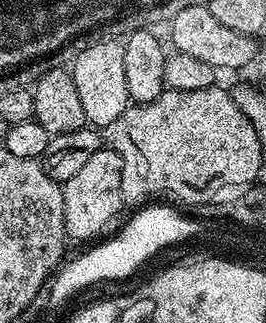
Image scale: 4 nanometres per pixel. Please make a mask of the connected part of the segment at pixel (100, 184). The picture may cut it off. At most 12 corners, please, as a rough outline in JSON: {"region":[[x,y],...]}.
{"region":[[103,146],[62,185],[65,230],[93,242],[119,230],[122,157]]}

